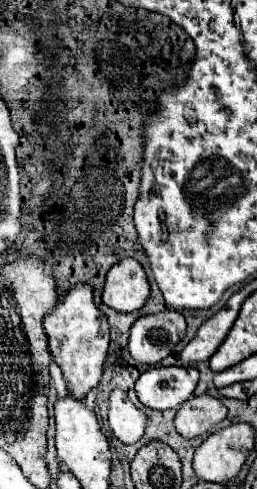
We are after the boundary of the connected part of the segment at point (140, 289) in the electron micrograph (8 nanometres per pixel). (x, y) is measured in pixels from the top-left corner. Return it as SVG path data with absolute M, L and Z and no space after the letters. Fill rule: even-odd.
M125 258L113 264L105 280L101 296L103 304L107 304L117 312L133 312L143 308L147 298L149 298L149 282L143 266L133 258Z

